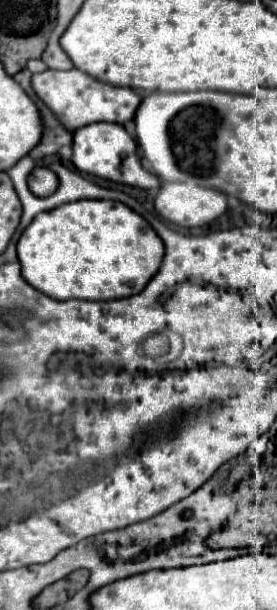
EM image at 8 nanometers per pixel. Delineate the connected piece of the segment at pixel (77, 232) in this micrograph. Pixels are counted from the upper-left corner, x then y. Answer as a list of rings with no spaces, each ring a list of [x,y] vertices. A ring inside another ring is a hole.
[[[82,199],[38,213],[20,235],[16,251],[22,265],[22,277],[40,293],[58,301],[108,301],[138,295],[146,287],[146,283],[154,277],[162,263],[164,243],[150,227],[150,223],[146,223],[136,211],[132,211],[124,203],[108,199]]]

